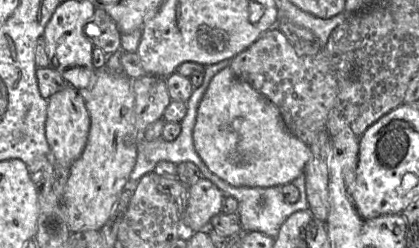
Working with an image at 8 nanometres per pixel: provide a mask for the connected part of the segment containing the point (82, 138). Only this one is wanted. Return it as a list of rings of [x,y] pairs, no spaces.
[[[68,85],[50,96],[47,102],[45,133],[51,150],[50,156],[54,163],[71,166],[81,156],[88,140],[90,115],[85,94]]]

